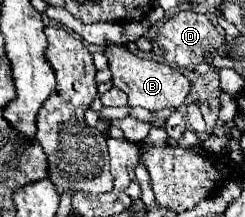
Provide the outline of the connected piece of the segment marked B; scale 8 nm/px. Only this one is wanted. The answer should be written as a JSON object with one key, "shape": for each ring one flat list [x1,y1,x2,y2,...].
{"shape":[[104,45,104,55,108,57,108,67,112,71,112,83,120,87,128,95,130,107,144,107,148,111,160,111,164,107,180,107,188,93,190,93,190,81,170,65,164,65,154,59,142,59,134,55,126,45]]}

